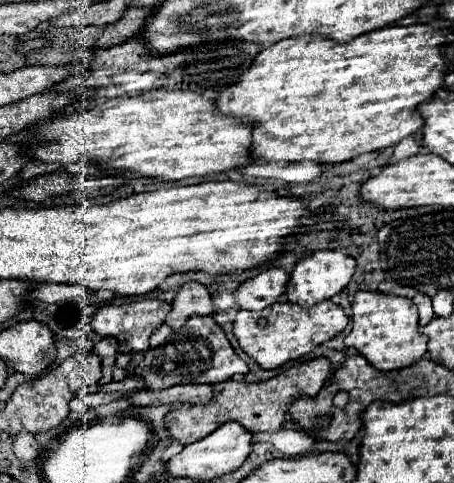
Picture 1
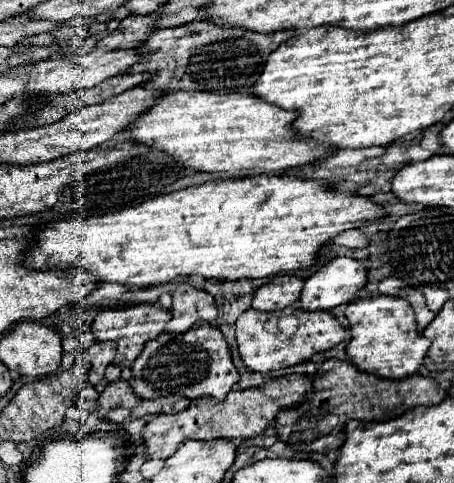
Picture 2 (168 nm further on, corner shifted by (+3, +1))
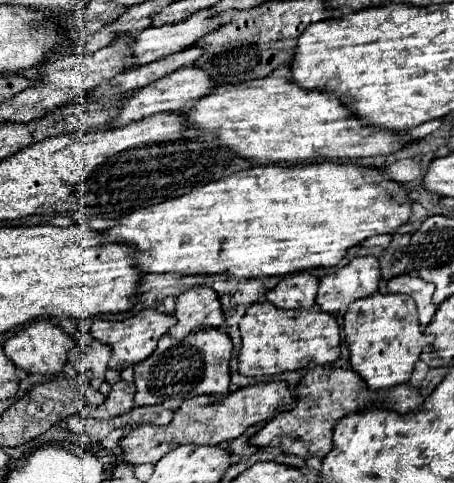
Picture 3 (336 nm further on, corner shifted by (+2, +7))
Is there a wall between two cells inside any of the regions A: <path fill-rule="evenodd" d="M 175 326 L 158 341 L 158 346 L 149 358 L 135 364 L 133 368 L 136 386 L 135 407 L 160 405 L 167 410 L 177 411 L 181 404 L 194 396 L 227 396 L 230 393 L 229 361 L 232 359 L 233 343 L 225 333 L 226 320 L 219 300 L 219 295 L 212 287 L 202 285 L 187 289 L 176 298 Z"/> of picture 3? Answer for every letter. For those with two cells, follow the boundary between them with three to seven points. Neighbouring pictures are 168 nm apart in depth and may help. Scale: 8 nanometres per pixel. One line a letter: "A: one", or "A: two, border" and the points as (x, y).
A: two, border (223, 330), (214, 327), (201, 328), (192, 331), (181, 339), (177, 339), (167, 333)

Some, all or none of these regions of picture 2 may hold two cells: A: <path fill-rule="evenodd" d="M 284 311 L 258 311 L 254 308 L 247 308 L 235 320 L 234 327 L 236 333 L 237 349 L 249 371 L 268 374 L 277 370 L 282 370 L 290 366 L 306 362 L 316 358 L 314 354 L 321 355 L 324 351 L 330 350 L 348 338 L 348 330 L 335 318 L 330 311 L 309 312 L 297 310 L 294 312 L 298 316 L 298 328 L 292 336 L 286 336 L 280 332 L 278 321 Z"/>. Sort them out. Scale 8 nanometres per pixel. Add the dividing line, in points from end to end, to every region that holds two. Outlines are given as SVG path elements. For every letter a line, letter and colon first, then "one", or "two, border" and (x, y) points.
A: one

